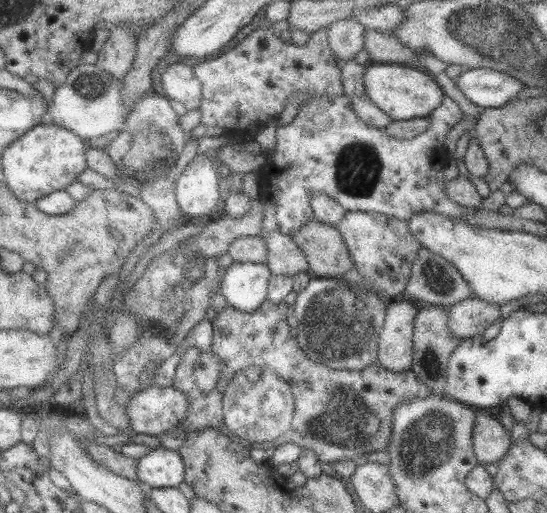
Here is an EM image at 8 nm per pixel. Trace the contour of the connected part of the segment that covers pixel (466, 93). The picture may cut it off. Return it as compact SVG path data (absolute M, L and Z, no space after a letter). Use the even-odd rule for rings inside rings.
M467 68L452 81L463 96L479 109L502 107L525 88L525 84L513 76L489 68Z

